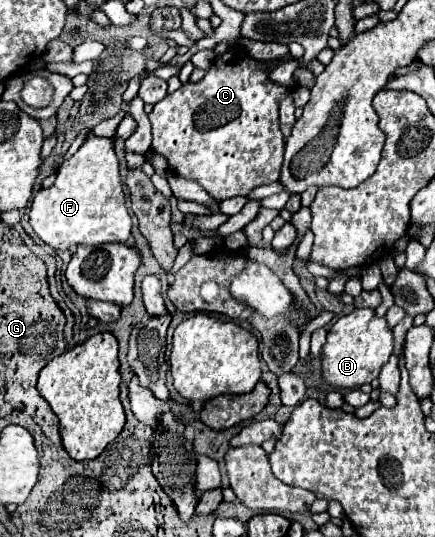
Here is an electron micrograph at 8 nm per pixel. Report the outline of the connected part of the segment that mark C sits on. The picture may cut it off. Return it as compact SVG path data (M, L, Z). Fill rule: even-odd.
M230 48L218 56L198 84L182 84L176 92L166 94L148 114L152 124L152 150L168 160L176 176L198 182L214 200L222 202L232 196L248 196L254 188L270 184L280 178L284 140L278 122L278 108L282 98L292 94L290 86L270 80L270 68L284 64L284 60L254 60L240 48Z

